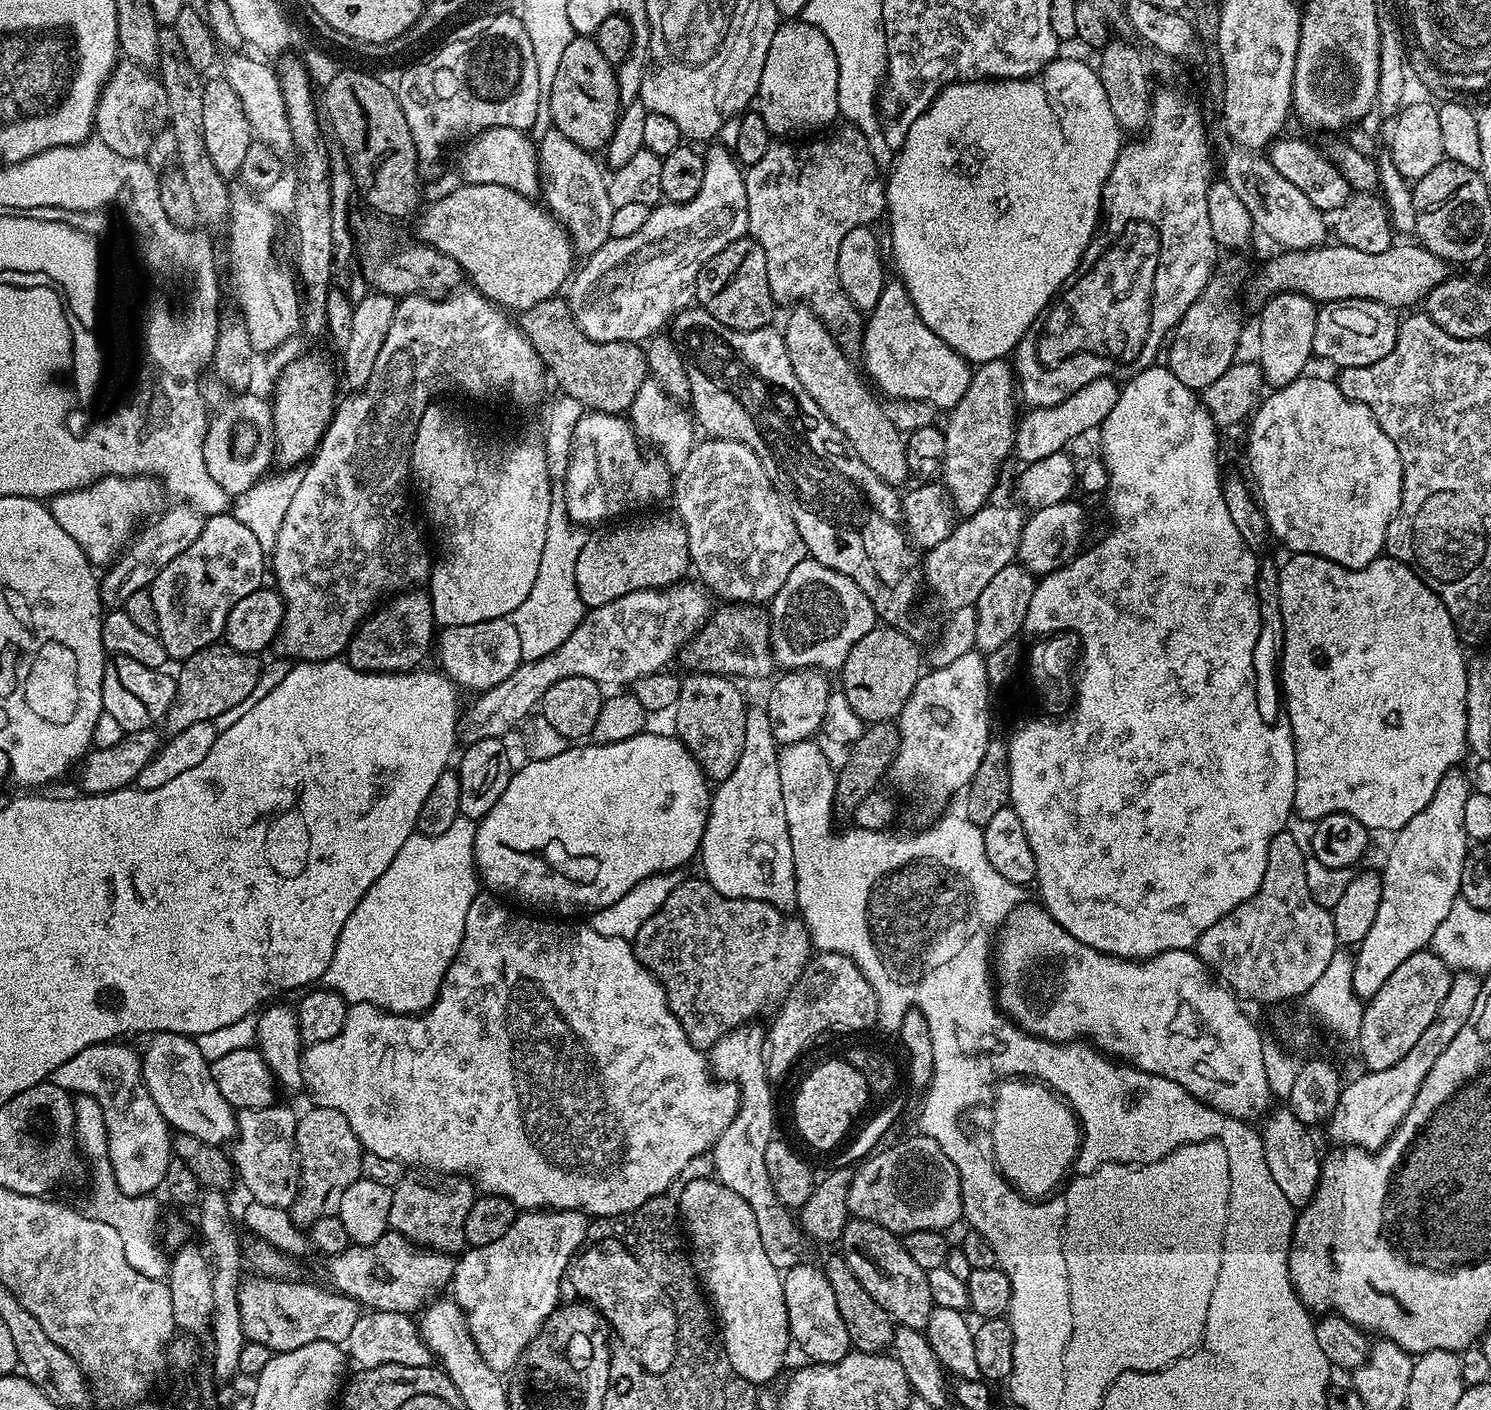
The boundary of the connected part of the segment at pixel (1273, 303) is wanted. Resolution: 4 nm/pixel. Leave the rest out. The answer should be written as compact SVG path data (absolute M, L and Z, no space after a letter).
M1280 292L1259 309L1260 357L1258 363L1269 389L1285 388L1299 376L1305 375L1308 359L1313 359L1314 326L1318 311L1317 301L1297 292Z

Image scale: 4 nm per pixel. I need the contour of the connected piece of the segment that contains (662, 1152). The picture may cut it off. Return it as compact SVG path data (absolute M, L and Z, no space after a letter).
M487 890L481 891L474 898L474 902L470 902L470 911L466 914L466 930L462 934L462 942L458 946L458 954L450 962L450 966L446 970L444 981L440 983L440 993L436 996L436 1001L425 1012L415 1016L399 1016L396 1012L385 1012L383 1008L367 1004L366 1002L348 1004L348 1013L342 1025L342 1030L338 1031L334 1038L327 1039L326 1042L318 1042L317 1045L310 1045L303 1049L300 1058L302 1062L302 1078L304 1079L303 1091L312 1095L311 1103L313 1105L329 1108L330 1110L338 1110L338 1114L343 1114L346 1122L350 1122L350 1130L354 1130L360 1147L364 1149L368 1156L394 1160L397 1164L405 1166L413 1164L416 1168L429 1168L430 1171L436 1172L432 1174L463 1176L471 1180L481 1193L508 1199L510 1203L520 1210L570 1210L571 1212L585 1213L592 1218L624 1216L628 1212L641 1208L647 1200L652 1200L655 1196L665 1195L669 1191L668 1187L680 1180L680 1175L686 1169L686 1164L692 1158L703 1156L711 1149L716 1139L726 1130L726 1126L730 1126L730 1122L734 1122L736 1111L740 1108L740 1090L736 1085L721 1082L713 1076L707 1055L701 1049L695 1048L686 1038L678 1018L674 1018L674 1014L666 1002L666 994L662 990L662 986L652 977L650 970L646 970L646 966L642 966L642 962L638 962L636 952L632 949L632 945L628 940L623 940L617 936L598 934L598 930L594 930L591 923L588 922L576 924L580 922L565 922L560 918L539 920L536 917L539 915L528 914L532 916L523 916L520 912L511 912L507 907L511 908L503 899L497 898Z

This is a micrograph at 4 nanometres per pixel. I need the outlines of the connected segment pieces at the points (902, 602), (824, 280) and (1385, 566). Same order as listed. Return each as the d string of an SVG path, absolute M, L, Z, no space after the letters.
M699 306L683 308L672 317L670 335L684 359L686 378L690 378L691 415L699 427L701 424L708 431L709 437L745 443L758 456L770 482L790 508L811 559L853 580L858 590L870 598L872 609L887 627L897 628L911 640L927 641L928 616L922 609L916 608L920 592L912 584L900 584L907 578L908 571L918 564L917 553L902 523L901 493L893 485L882 482L882 478L878 478L878 474L874 474L874 470L858 458L854 446L850 446L842 430L832 425L830 418L822 414L818 402L806 394L802 382L798 382L798 377L794 375L794 366L790 366L784 333L774 329L769 326L739 332L722 326L718 318L710 318L710 314Z
M843 126L836 136L824 136L809 144L774 142L758 162L747 165L744 172L748 203L748 236L762 246L766 254L766 278L770 278L770 294L777 305L803 305L832 331L832 336L849 354L859 353L864 342L865 317L843 289L838 276L838 250L842 238L855 227L871 225L886 212L886 180L870 154L866 134L851 126Z
M1297 552L1289 555L1287 558L1289 559L1288 561L1283 561L1279 565L1282 626L1285 627L1284 648L1281 650L1279 661L1279 685L1282 689L1283 703L1286 705L1286 722L1292 728L1292 741L1294 742L1294 754L1296 755L1296 785L1294 786L1295 815L1297 817L1301 816L1302 819L1309 820L1309 822L1315 822L1323 816L1341 812L1342 814L1350 814L1354 818L1358 818L1358 822L1362 822L1362 826L1366 826L1369 830L1376 831L1377 828L1380 832L1395 834L1400 831L1402 826L1406 826L1406 822L1410 822L1410 818L1414 818L1414 814L1419 814L1421 810L1426 810L1426 802L1430 802L1430 798L1434 798L1434 790L1438 790L1438 782L1442 782L1442 778L1446 773L1453 771L1459 765L1456 763L1463 758L1464 752L1467 753L1469 751L1468 715L1466 714L1468 660L1466 659L1466 655L1464 656L1464 651L1466 651L1465 645L1457 634L1454 622L1450 618L1446 606L1438 598L1438 594L1430 591L1402 562L1392 559L1387 554L1377 556L1375 560L1370 561L1369 564L1361 568L1344 568L1341 564L1335 564L1326 558L1315 556L1314 554L1306 554L1305 552Z

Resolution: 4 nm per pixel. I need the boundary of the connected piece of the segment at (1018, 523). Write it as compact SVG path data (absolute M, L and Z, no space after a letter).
M995 504L980 508L973 516L961 519L953 528L950 538L927 549L925 556L928 557L925 560L923 557L924 576L928 579L929 586L936 591L937 598L945 604L945 609L975 604L978 594L986 590L990 578L994 578L994 574L998 574L1002 566L1017 559L1026 519L1025 509Z

